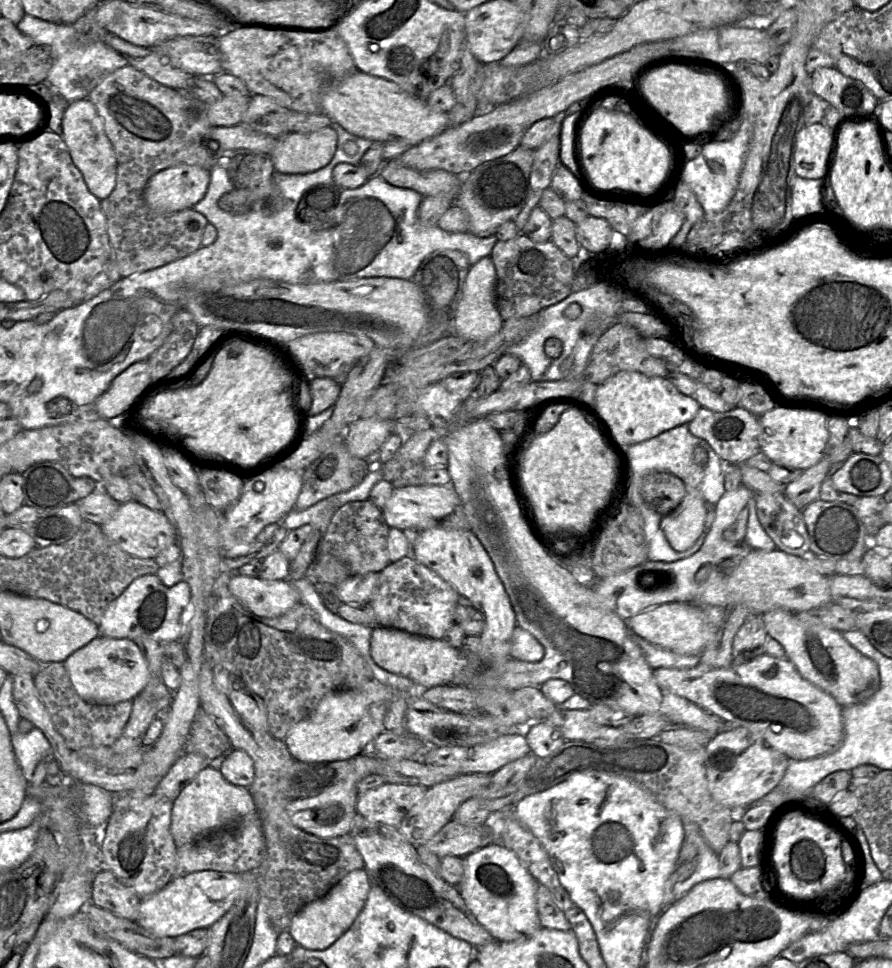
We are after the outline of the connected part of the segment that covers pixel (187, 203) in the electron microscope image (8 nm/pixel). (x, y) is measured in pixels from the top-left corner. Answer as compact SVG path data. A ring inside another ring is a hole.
M197 165L172 166L150 178L144 197L148 205L159 213L191 209L205 196L210 178L210 170Z

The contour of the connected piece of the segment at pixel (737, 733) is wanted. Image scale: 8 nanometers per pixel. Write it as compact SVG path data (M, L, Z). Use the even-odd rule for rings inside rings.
M736 726L717 733L705 746L705 771L710 793L718 803L745 808L773 790L782 780L789 757L768 746L749 729Z

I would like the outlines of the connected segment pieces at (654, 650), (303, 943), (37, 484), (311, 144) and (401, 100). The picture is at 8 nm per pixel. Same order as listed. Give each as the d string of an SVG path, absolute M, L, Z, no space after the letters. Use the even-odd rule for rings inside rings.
M632 632L631 634L640 646L647 663L653 670L659 668L689 669L695 667L700 662L702 653L689 656L679 655L658 645L651 644Z
M365 869L351 871L324 897L301 909L292 918L288 931L295 942L305 949L327 949L351 927L365 905L370 888L371 880Z
M39 462L22 473L24 503L39 511L61 508L100 488L90 477L76 477L56 462Z
M331 126L310 133L290 132L276 137L270 154L274 170L306 174L327 166L337 149L337 134Z
M358 70L323 93L321 113L326 115L332 124L338 124L350 134L371 140L373 143L384 144L393 139L402 139L414 146L442 133L448 128L448 113L431 109L426 101L412 97L391 81Z

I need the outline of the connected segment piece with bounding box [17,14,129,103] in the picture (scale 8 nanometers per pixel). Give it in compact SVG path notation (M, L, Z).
M25 14L17 24L18 29L29 36L35 45L49 47L53 64L47 81L57 88L59 95L67 102L88 98L93 88L107 75L129 64L129 62L103 41L81 43L72 24L51 23Z

